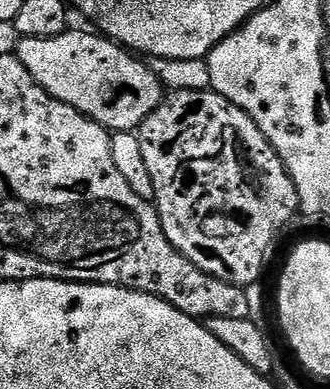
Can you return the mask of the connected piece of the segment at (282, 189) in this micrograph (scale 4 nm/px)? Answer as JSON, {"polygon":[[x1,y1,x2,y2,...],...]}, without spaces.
{"polygon":[[211,89,176,90,167,93,163,97,162,103,145,118,136,133,144,155,144,164,148,164,148,173,152,176,154,202,158,208,158,215,170,243,188,260,192,260,192,264,196,264,196,268,208,272,208,276,216,276,218,280,250,288,250,285,261,276,262,269,266,266,266,257,269,256,270,249,273,248,274,241,278,238,278,233,293,220,294,213,299,213,300,210,296,184,292,180,284,160,280,160,276,148,272,148,272,144,266,139,264,132,260,132,260,128,245,112,236,108,236,104,232,104,224,96,215,94]]}

